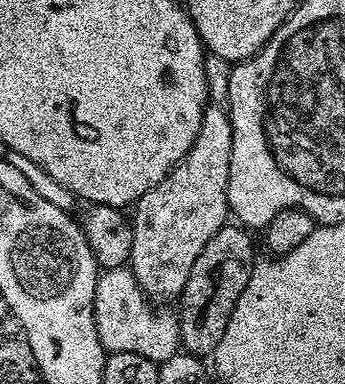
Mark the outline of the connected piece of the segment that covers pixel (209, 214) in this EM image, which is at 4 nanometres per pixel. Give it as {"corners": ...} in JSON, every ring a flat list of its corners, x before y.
{"corners":[[208,103,201,126,185,158,133,205,133,246,129,267,141,290,152,302,171,302,189,282,189,270,205,242,228,223,227,187,231,157,231,118,226,107]]}

